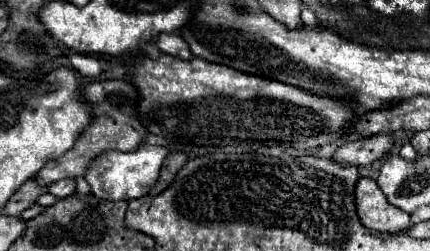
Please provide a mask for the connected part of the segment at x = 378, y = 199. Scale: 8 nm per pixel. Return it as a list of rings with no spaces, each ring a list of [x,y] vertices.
[[[361,177],[355,185],[355,205],[361,223],[381,233],[399,233],[411,225],[407,213],[391,207],[373,179]]]

